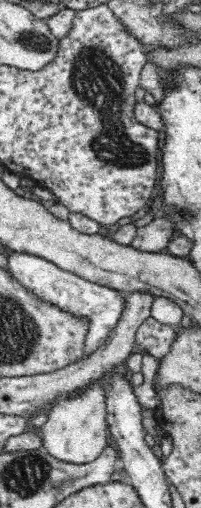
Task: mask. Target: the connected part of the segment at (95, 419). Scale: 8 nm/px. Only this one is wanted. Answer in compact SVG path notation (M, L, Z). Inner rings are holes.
M92 380L86 386L72 390L75 394L57 400L47 410L46 422L41 427L40 436L43 448L51 456L74 464L88 463L106 449L108 445L106 390L105 382L98 383Z

